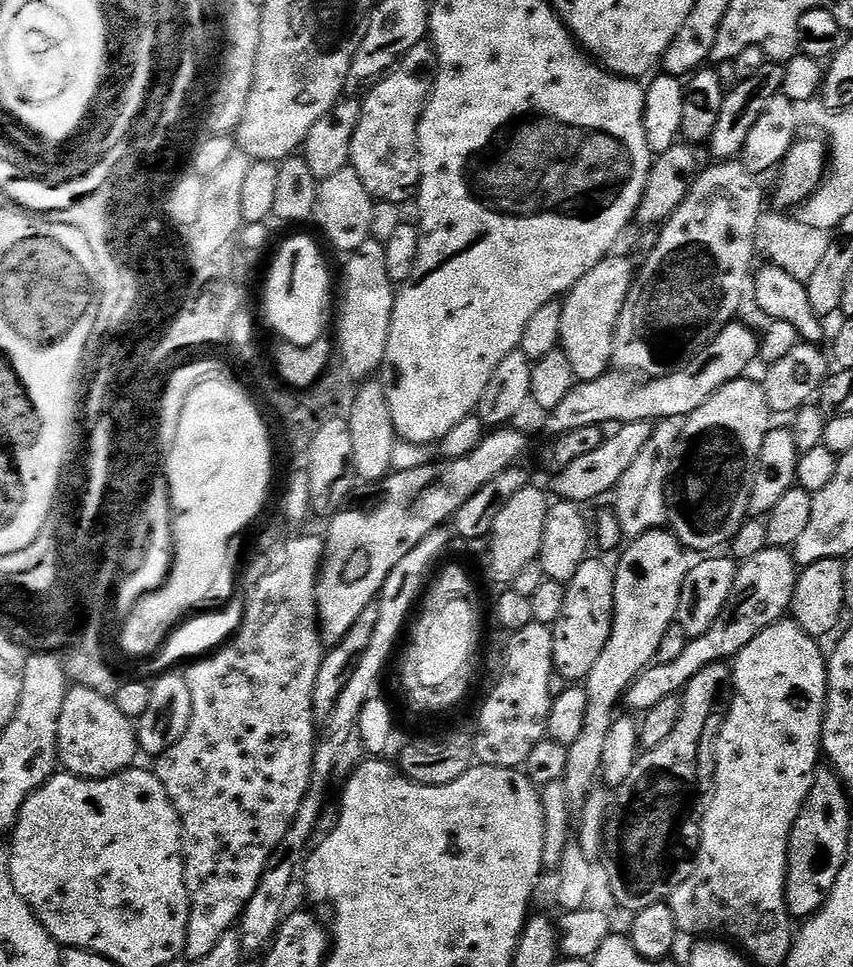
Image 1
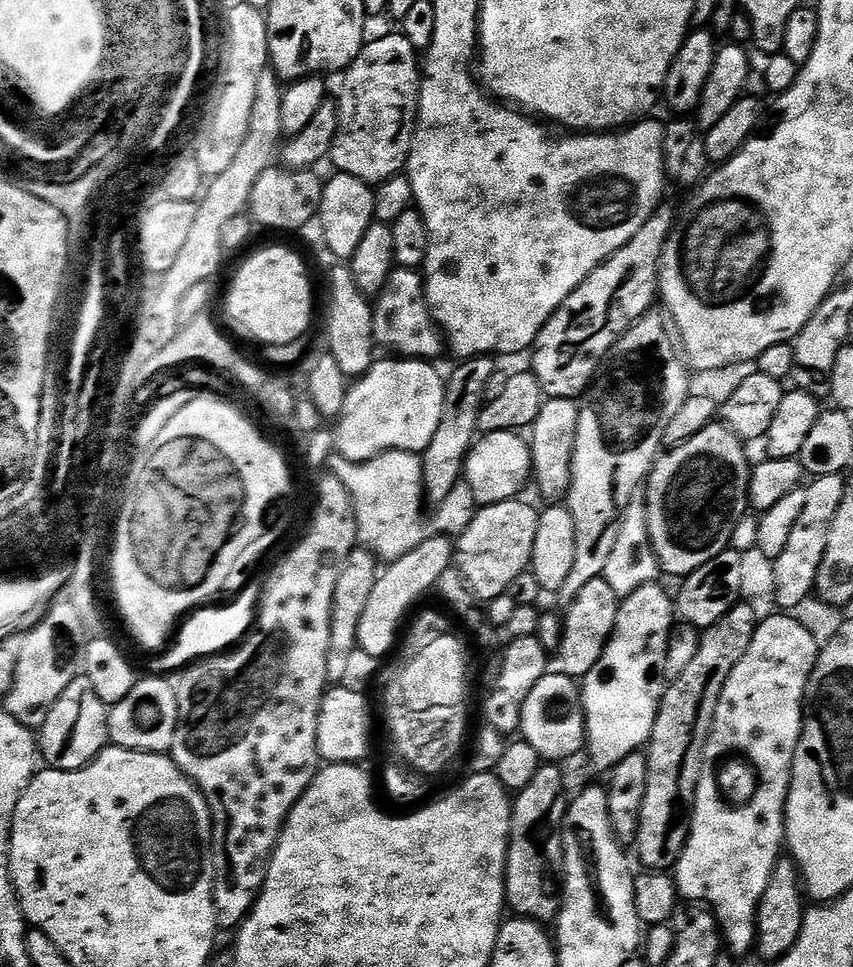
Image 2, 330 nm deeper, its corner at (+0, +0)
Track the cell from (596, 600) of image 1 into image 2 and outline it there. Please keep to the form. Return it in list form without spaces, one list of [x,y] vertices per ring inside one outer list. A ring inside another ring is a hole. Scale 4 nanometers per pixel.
[[[603,578],[586,582],[581,592],[571,597],[572,605],[568,608],[568,616],[563,617],[563,636],[558,651],[560,658],[558,668],[561,673],[573,678],[583,678],[586,674],[590,674],[590,670],[594,670],[598,658],[602,658],[604,647],[612,637],[620,602],[621,597],[614,594],[610,582],[606,582]]]

